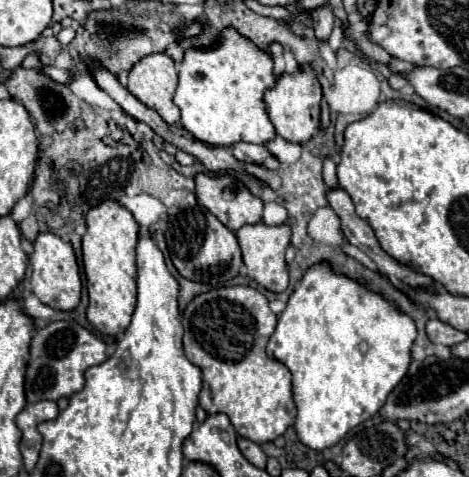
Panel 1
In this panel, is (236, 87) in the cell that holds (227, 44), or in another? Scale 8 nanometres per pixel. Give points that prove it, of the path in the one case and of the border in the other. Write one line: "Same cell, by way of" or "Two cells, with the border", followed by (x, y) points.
Same cell, by way of (242, 83)

